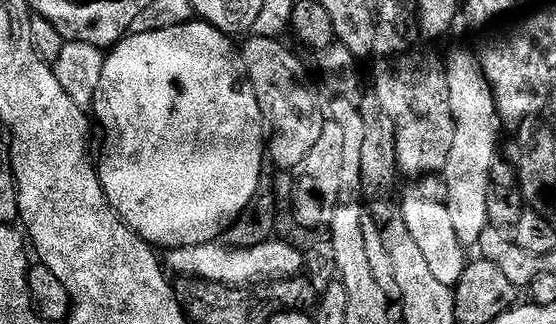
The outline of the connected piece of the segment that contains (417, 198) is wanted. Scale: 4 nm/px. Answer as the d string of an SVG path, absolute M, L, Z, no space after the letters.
M427 178L416 184L419 185L409 189L403 196L401 218L405 222L409 234L413 234L413 242L417 242L417 247L421 250L421 255L425 258L429 271L437 277L437 282L441 282L441 286L454 289L455 285L459 283L461 274L467 268L469 256L463 253L466 252L465 246L460 243L457 234L453 231L453 222L449 219L445 196L440 191L440 181L435 178Z

